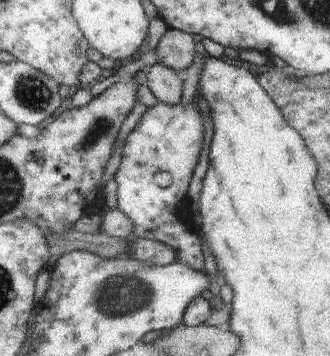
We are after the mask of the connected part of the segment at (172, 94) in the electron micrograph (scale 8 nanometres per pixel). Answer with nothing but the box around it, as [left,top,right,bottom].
[145,63,183,105]

